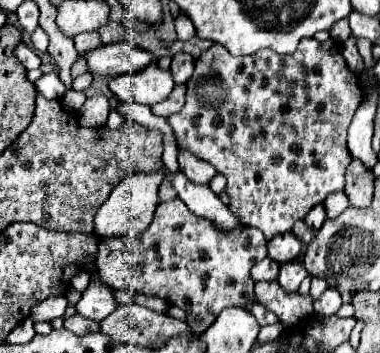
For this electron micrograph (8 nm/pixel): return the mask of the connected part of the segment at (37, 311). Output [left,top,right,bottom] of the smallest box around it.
[31,294,67,322]

